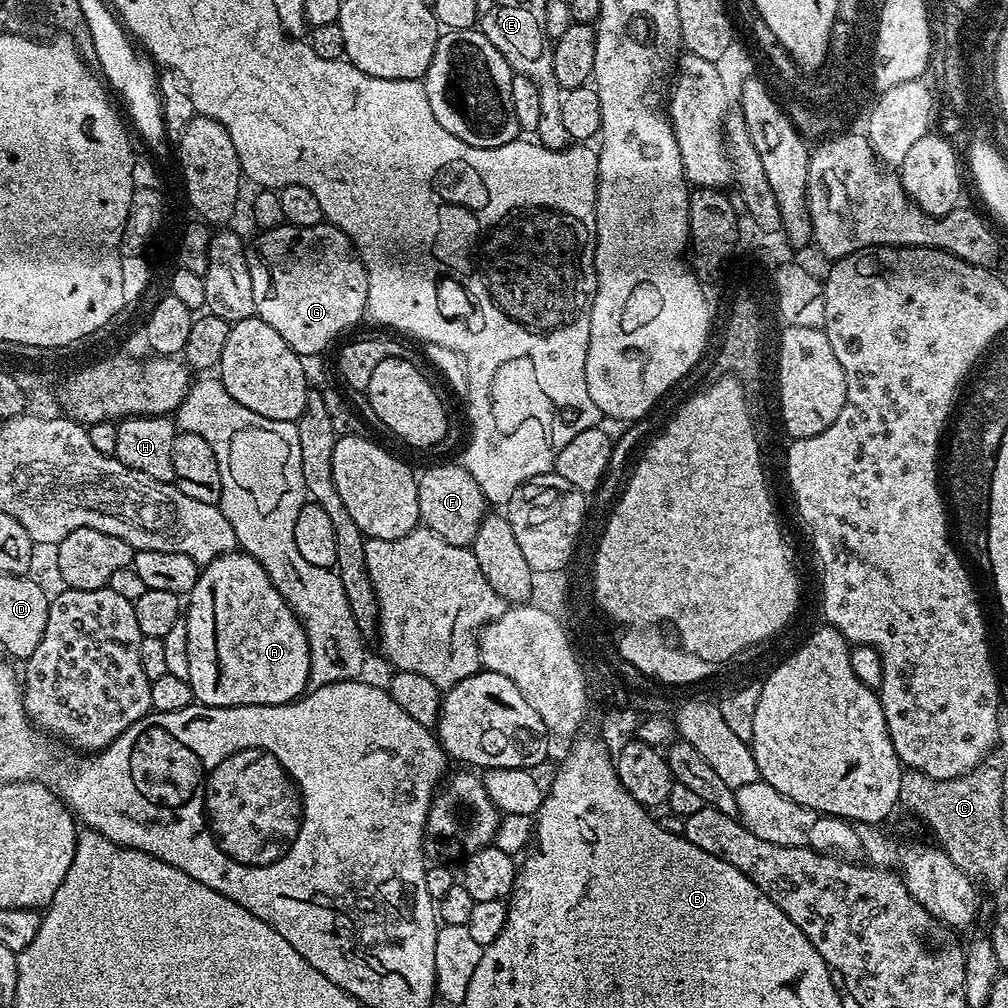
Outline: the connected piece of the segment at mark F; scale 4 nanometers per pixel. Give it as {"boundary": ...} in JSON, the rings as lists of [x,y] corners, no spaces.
{"boundary":[[[459,463],[436,464],[419,473],[416,485],[420,524],[454,546],[471,546],[486,515],[484,495],[472,475]]]}

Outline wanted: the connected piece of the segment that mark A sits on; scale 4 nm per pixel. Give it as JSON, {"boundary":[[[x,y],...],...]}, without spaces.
{"boundary":[[[233,550],[214,558],[201,567],[196,585],[187,597],[186,615],[183,619],[186,622],[186,650],[190,658],[190,674],[187,682],[192,687],[193,697],[199,703],[208,708],[237,708],[239,704],[290,704],[293,700],[305,695],[306,687],[309,685],[310,654],[308,653],[308,639],[304,633],[304,627],[300,625],[300,619],[292,613],[291,606],[284,601],[282,594],[278,594],[278,590],[272,585],[266,574],[266,570],[248,552]]]}

